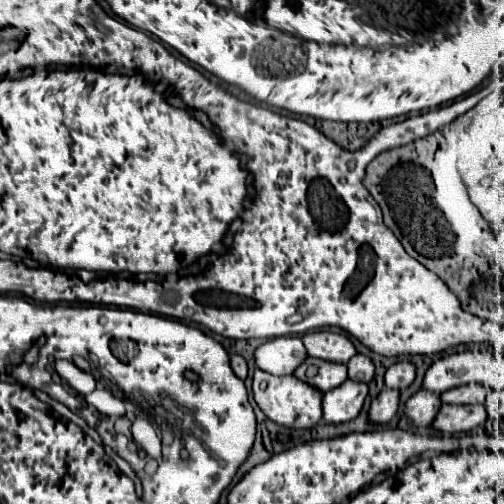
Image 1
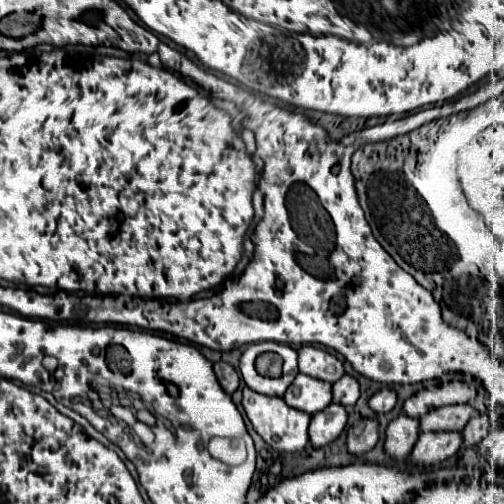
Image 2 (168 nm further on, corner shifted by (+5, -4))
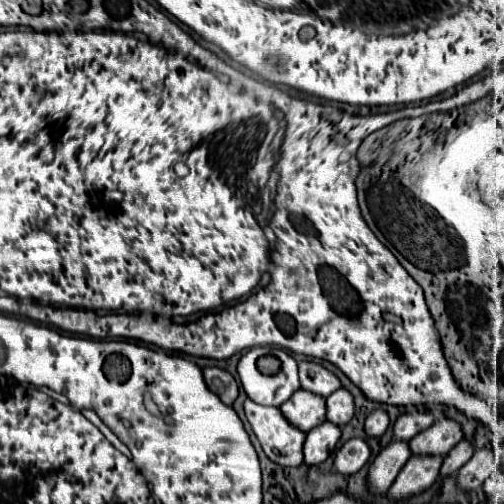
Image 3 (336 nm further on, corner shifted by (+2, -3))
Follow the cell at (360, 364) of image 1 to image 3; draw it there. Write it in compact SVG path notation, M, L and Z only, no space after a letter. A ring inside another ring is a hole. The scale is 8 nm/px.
M340 387L326 399L326 417L328 421L344 427L354 415L354 397L348 389Z

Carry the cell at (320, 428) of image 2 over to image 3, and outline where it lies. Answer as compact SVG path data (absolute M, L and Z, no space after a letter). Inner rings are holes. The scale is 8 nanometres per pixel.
M320 423L318 427L310 429L306 433L306 443L304 443L304 463L306 465L318 465L328 459L330 451L336 447L340 439L340 427L334 423Z

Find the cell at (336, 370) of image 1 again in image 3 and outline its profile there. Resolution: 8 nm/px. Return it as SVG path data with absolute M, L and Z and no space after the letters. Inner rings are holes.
M298 389L294 391L292 399L288 399L280 409L284 411L284 417L288 417L294 427L308 433L312 427L326 421L324 403L326 399L320 399L320 395L308 395L308 391Z

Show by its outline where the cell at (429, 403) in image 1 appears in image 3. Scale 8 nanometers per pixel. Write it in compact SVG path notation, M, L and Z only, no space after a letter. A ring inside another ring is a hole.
M390 441L374 459L374 463L370 465L368 471L368 483L370 489L384 495L390 485L394 483L396 475L400 473L400 469L404 467L404 463L410 459L410 447L408 441Z

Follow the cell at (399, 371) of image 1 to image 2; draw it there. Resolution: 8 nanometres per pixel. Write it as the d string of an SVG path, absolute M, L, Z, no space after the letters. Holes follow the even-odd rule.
M383 388L383 390L379 390L379 392L369 400L369 406L371 406L371 410L373 410L375 414L387 414L387 412L393 410L395 402L397 402L395 392L389 390L389 388Z

